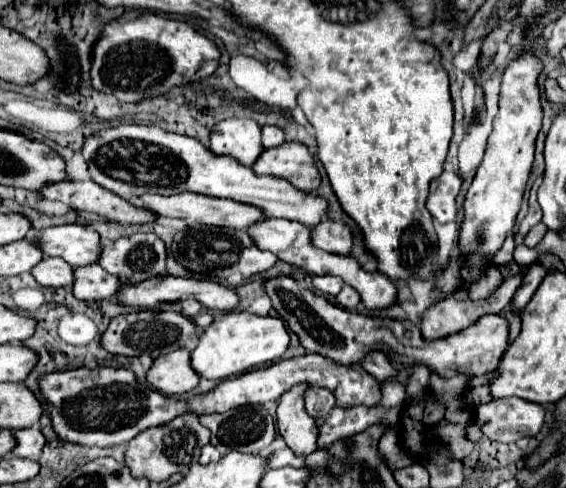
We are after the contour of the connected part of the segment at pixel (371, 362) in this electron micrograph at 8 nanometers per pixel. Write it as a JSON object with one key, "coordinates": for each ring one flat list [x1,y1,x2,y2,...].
{"coordinates":[[370,352,364,360,362,360,362,366,374,376,378,378,380,382,386,382,386,380,396,380,400,370,394,368,390,364,390,360,382,354,382,352]]}

